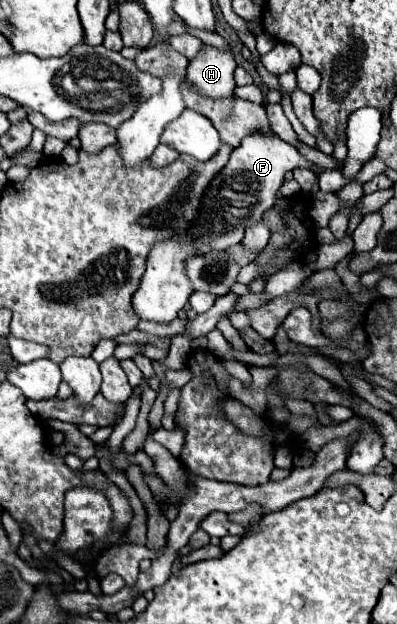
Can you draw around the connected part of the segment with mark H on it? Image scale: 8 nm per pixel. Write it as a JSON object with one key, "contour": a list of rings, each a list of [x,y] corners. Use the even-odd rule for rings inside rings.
{"contour":[[[203,46],[201,54],[197,54],[193,62],[189,62],[185,82],[203,98],[233,98],[235,68],[237,62],[231,52],[221,52],[213,46]]]}

